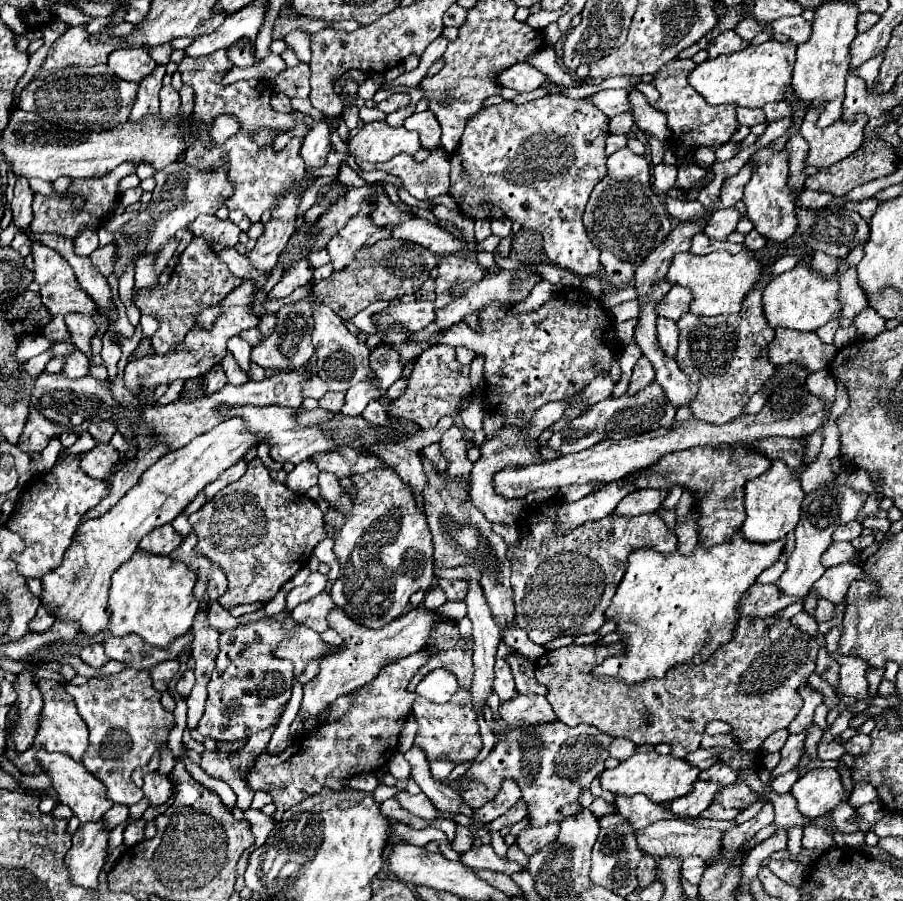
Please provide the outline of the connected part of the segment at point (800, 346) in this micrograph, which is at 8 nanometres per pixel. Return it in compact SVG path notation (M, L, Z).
M787 328L775 330L775 340L767 348L767 356L773 364L781 366L797 362L809 372L827 368L835 354L835 344L823 344L815 332L797 332Z

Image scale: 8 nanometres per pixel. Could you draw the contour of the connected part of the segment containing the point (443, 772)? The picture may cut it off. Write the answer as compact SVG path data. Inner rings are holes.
M433 760L429 770L435 780L445 780L453 768L455 768L455 762L451 762L451 760Z

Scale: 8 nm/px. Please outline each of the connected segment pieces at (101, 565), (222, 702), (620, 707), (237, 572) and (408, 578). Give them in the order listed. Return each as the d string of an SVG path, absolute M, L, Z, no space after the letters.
M233 418L221 422L207 434L197 436L197 440L191 440L189 446L169 452L157 460L109 512L79 526L61 566L41 578L43 606L49 606L55 620L63 618L65 622L79 624L79 630L87 636L103 632L109 622L111 574L131 558L145 534L159 524L173 522L173 518L179 516L209 482L239 462L257 440L259 436L249 432L243 420Z
M287 616L285 624L273 618L261 618L259 622L239 626L237 630L221 632L221 652L209 680L205 714L197 724L201 736L211 736L215 740L239 740L273 726L281 706L287 702L293 664L289 660L275 658L271 652L283 636L293 632L295 626L297 622L291 616Z
M779 616L741 618L731 642L719 646L705 662L679 664L669 668L669 672L663 678L649 678L633 686L617 678L591 674L595 662L601 662L607 656L617 656L617 652L621 652L619 642L607 646L571 644L567 648L545 652L541 658L537 658L535 678L539 684L547 686L549 690L547 700L553 706L557 718L567 726L579 726L579 724L595 726L611 736L629 738L637 746L645 744L655 746L659 742L665 742L671 746L671 754L675 758L685 758L689 752L699 748L701 736L707 724L713 720L727 722L733 728L737 740L745 742L745 750L759 750L767 736L771 736L781 728L787 728L803 706L803 700L797 690L799 686L807 686L807 678L815 672L815 658L819 652L819 644L815 642L815 638L801 632L789 618L779 618Z
M259 458L249 462L247 472L237 482L225 486L201 510L191 514L189 522L199 538L197 552L217 562L227 574L229 588L218 600L227 610L239 604L271 602L273 596L281 590L281 586L289 582L309 562L313 548L327 536L323 530L323 512L319 510L319 506L309 496L291 492L285 484L273 482L269 470L263 466Z
M381 470L367 472L361 476L351 478L357 486L357 494L351 498L353 510L349 514L343 512L343 526L335 532L335 546L333 552L339 560L341 578L331 588L331 600L345 610L355 622L377 628L379 624L389 624L399 618L407 604L409 596L417 590L427 590L433 582L433 542L431 530L427 524L425 514L417 508L417 500L413 490L393 472Z

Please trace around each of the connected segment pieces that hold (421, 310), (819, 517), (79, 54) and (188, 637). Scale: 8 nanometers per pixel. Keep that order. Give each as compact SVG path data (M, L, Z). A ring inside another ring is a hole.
M399 302L393 306L389 304L383 312L379 312L375 324L385 336L385 328L389 328L389 324L401 324L401 328L413 328L413 332L419 332L429 326L433 318L433 302Z
M837 482L821 484L811 494L805 494L801 502L801 520L795 528L795 550L787 558L787 570L777 580L777 586L781 588L781 592L785 592L787 596L805 596L805 592L809 592L813 582L817 582L825 572L825 566L821 564L821 554L833 542L831 540L833 532L839 526L855 520L865 500L867 500L865 492L851 490L849 486L843 486Z
M85 26L67 28L67 32L55 40L49 50L47 60L43 62L45 70L65 68L65 66L93 66L93 64L107 64L109 54L117 50L113 44L91 44Z
M187 632L185 636L179 636L169 644L169 648L157 648L153 644L145 644L137 634L129 634L123 638L107 634L103 640L103 646L107 650L107 656L119 662L125 662L131 668L153 668L159 662L165 660L177 660L181 654L191 652L193 634Z

